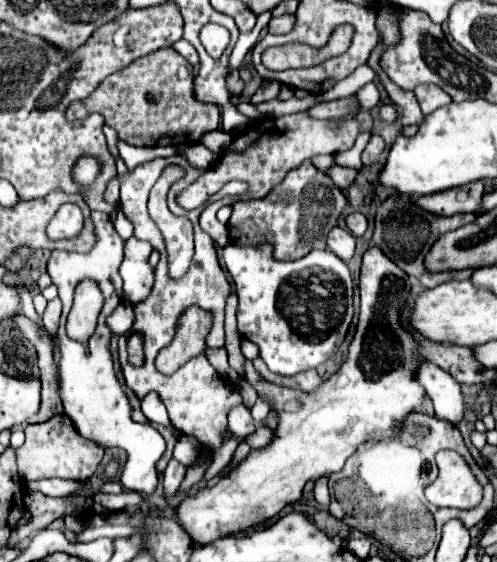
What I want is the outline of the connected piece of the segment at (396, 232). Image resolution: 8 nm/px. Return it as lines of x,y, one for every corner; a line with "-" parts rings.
392,194
386,198
374,216
374,246
378,246
392,262
396,262
408,276
418,278
424,288
436,288
446,280
466,280
472,276
474,270
448,270
448,272
428,272
424,258
436,238
440,238
446,232
452,232
464,224
470,224
476,220
474,214
454,214
454,216
436,216
416,204
414,198
402,198
402,194

